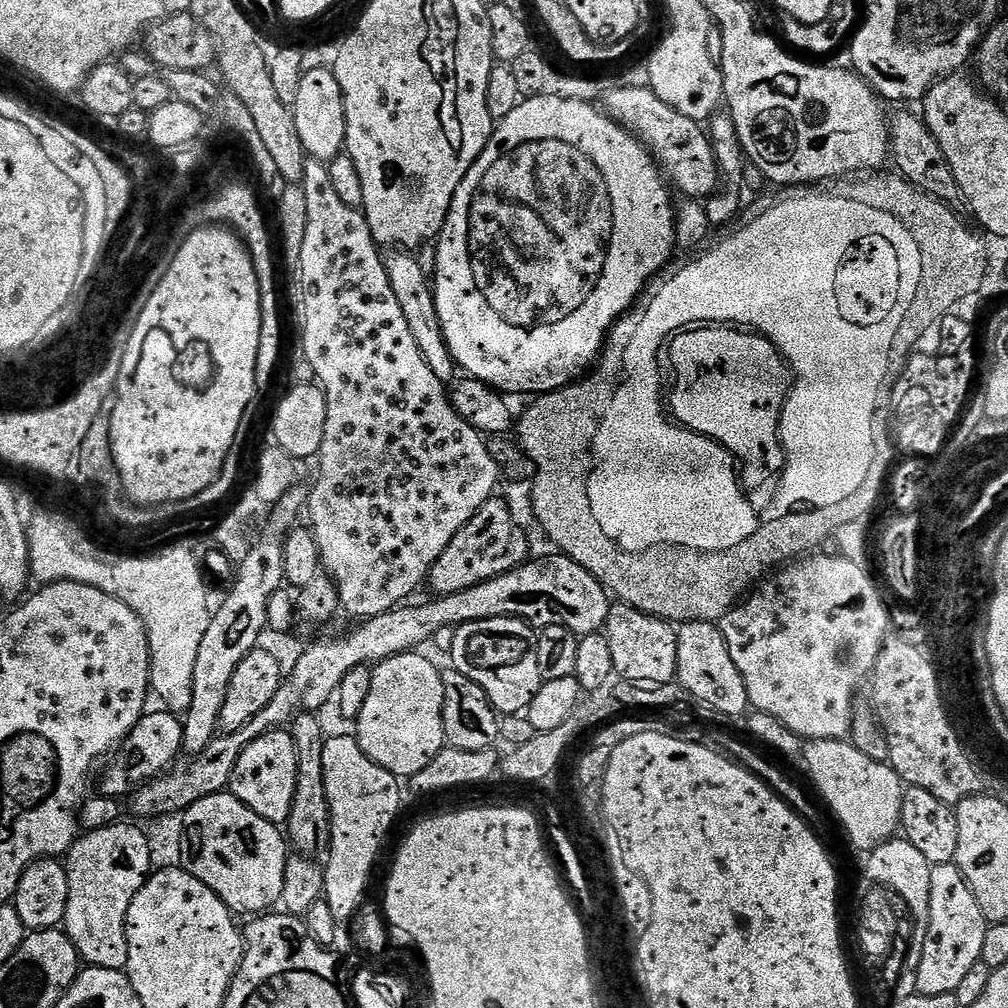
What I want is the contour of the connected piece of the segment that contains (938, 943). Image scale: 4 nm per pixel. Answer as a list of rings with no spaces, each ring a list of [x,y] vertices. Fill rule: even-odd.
[[[954,862],[950,864],[934,864],[930,870],[930,918],[923,929],[922,962],[918,962],[918,978],[916,991],[922,996],[934,994],[955,994],[958,985],[964,981],[965,975],[982,958],[982,941],[986,939],[989,923],[978,906],[978,898],[970,890],[962,870]]]

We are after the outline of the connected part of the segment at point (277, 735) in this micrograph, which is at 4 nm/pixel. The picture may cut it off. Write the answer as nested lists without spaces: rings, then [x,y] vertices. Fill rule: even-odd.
[[[277,730],[267,732],[262,738],[250,742],[242,750],[242,758],[234,766],[230,791],[254,814],[266,818],[270,823],[280,826],[290,814],[294,802],[294,790],[298,782],[298,754],[296,743],[292,741],[291,731]]]

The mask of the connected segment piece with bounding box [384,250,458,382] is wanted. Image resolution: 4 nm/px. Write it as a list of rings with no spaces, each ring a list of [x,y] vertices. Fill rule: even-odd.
[[[408,250],[389,251],[384,269],[390,278],[390,290],[394,290],[394,298],[398,298],[398,306],[402,306],[402,314],[406,314],[406,322],[414,333],[414,342],[418,342],[418,348],[422,350],[422,358],[426,358],[430,370],[434,370],[434,374],[438,374],[440,380],[451,381],[457,375],[455,372],[458,372],[458,365],[450,354],[442,322],[438,318],[433,281],[422,272],[417,257]]]

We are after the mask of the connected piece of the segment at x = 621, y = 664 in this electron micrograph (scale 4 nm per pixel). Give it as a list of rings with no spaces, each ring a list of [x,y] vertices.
[[[623,602],[609,607],[606,635],[610,642],[610,654],[614,657],[614,673],[621,680],[633,680],[635,684],[670,684],[676,680],[678,666],[677,629],[667,620],[631,608]]]

